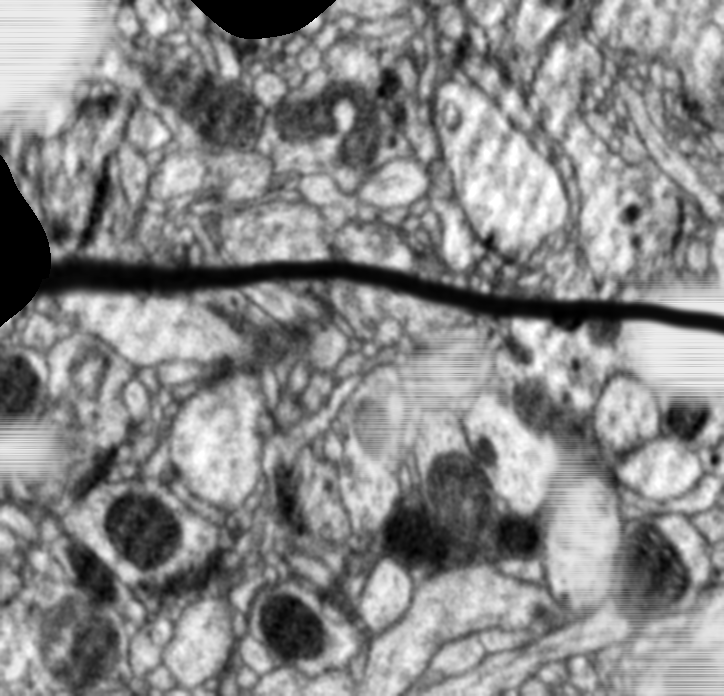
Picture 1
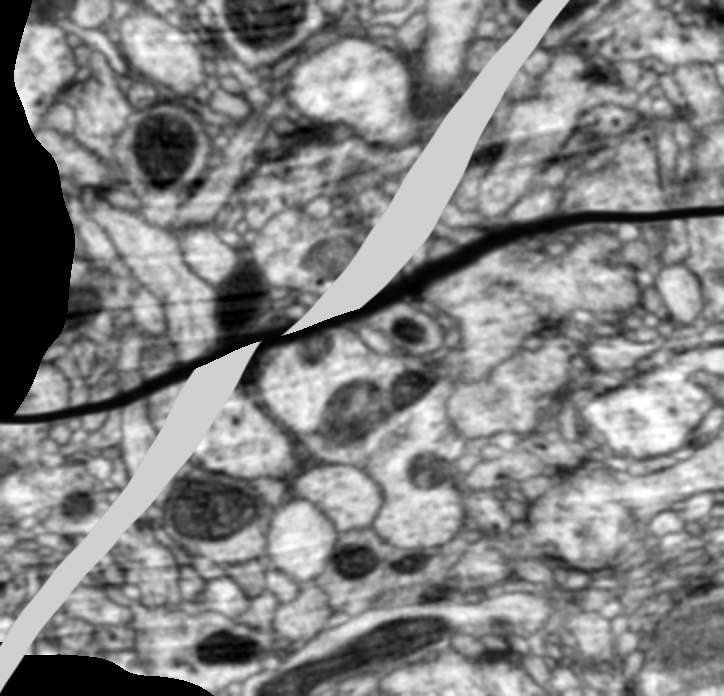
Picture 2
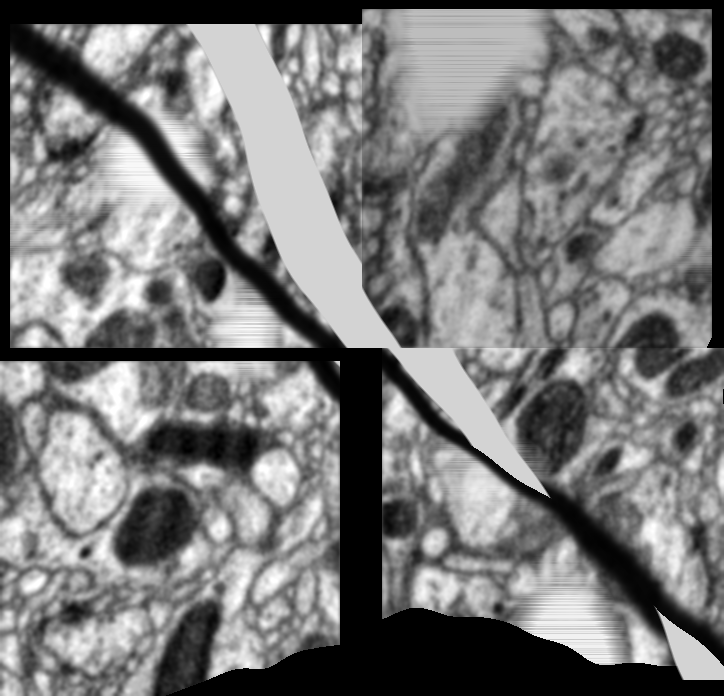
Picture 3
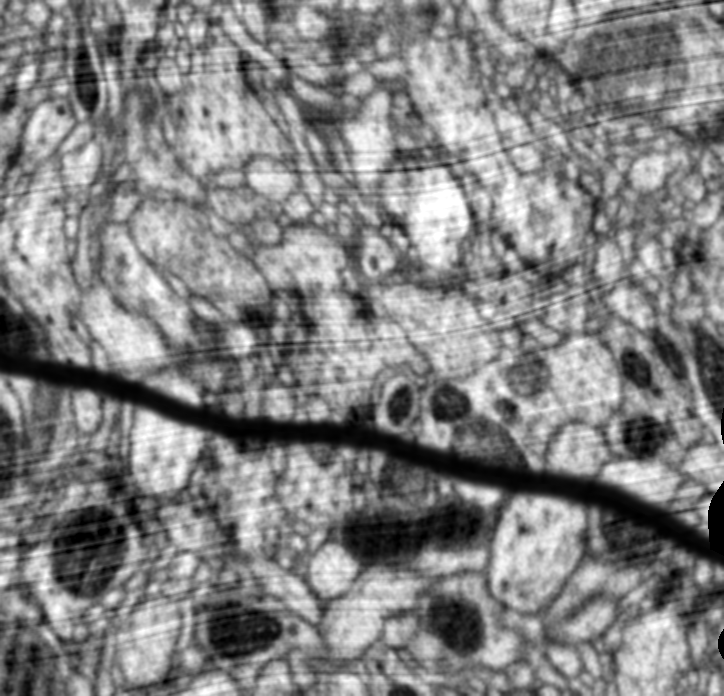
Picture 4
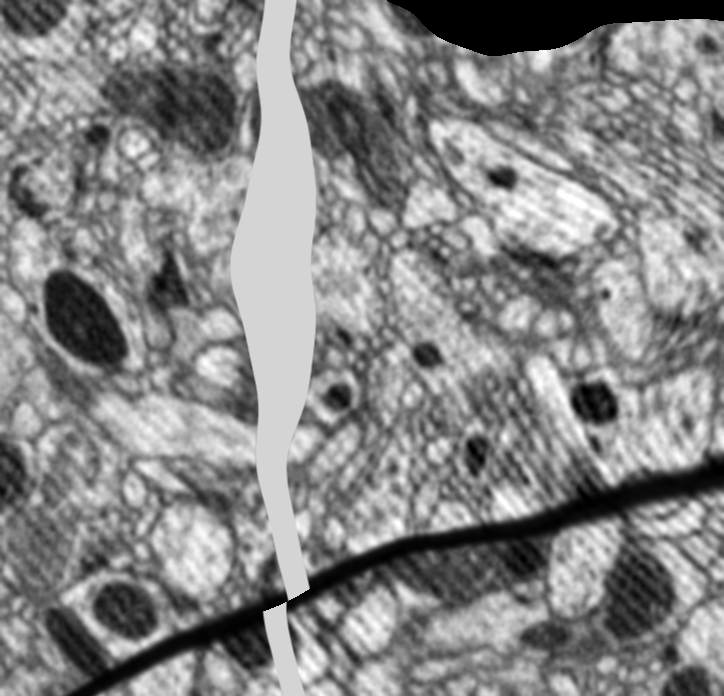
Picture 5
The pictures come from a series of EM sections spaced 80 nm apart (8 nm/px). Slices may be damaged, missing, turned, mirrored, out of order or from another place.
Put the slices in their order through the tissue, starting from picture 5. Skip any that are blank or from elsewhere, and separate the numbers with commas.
5, 1, 2, 4, 3

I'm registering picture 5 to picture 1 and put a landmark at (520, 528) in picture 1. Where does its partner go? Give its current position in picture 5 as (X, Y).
(520, 553)

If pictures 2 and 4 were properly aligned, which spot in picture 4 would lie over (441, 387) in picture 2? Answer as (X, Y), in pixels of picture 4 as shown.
(441, 373)

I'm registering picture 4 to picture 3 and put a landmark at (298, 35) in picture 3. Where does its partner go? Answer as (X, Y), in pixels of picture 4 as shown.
(325, 159)

